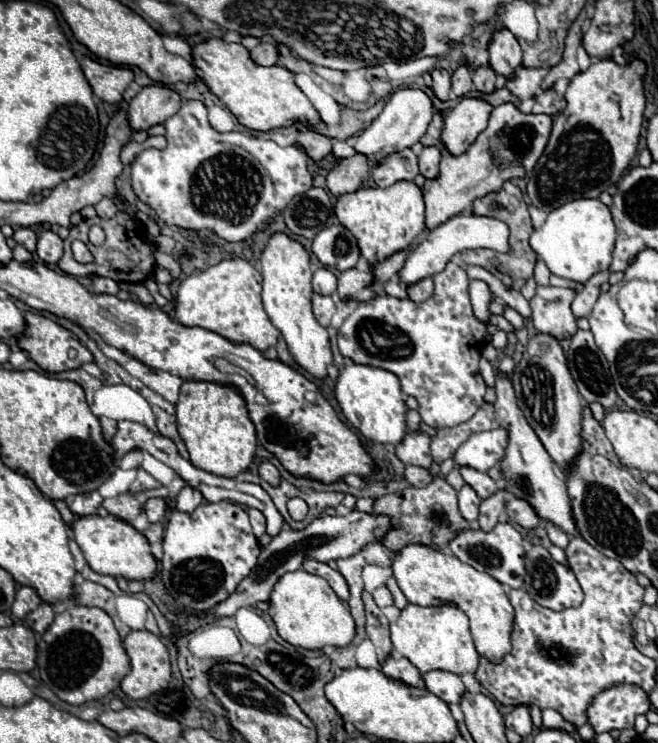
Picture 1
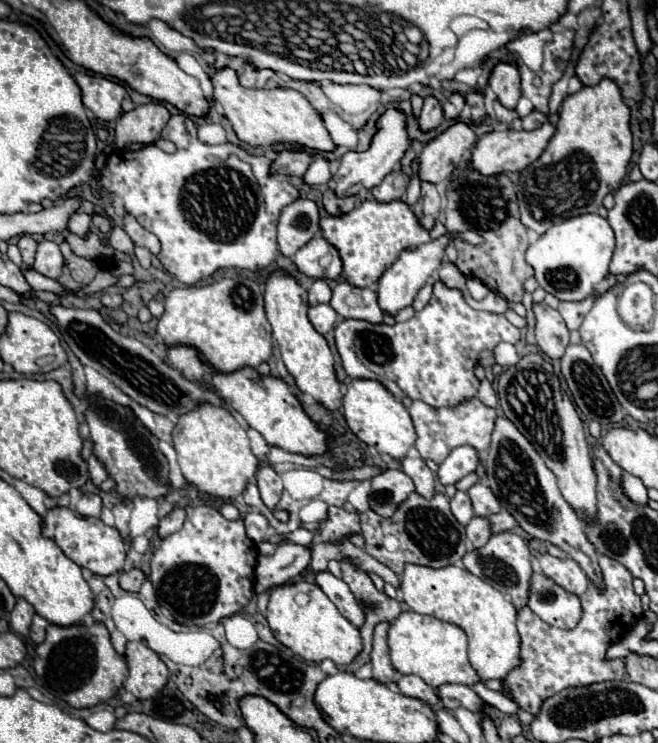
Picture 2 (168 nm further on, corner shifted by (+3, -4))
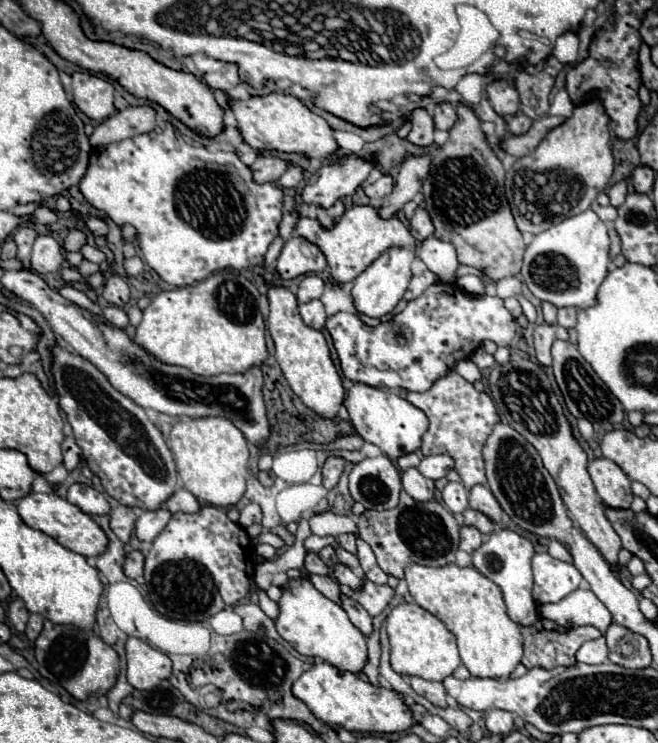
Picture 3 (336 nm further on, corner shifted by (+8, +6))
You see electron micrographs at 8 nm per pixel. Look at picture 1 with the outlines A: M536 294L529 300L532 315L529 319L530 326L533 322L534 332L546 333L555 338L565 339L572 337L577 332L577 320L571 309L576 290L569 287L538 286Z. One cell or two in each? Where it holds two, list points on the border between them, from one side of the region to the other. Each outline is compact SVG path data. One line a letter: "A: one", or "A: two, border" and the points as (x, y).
A: one

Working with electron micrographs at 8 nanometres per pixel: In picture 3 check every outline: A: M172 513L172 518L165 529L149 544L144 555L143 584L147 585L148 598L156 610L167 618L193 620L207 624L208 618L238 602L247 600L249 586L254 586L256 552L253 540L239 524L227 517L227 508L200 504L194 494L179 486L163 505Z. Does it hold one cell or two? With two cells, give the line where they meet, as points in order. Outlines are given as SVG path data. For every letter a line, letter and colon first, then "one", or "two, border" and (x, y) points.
A: two, border (201, 504), (194, 512), (176, 511), (172, 514)

